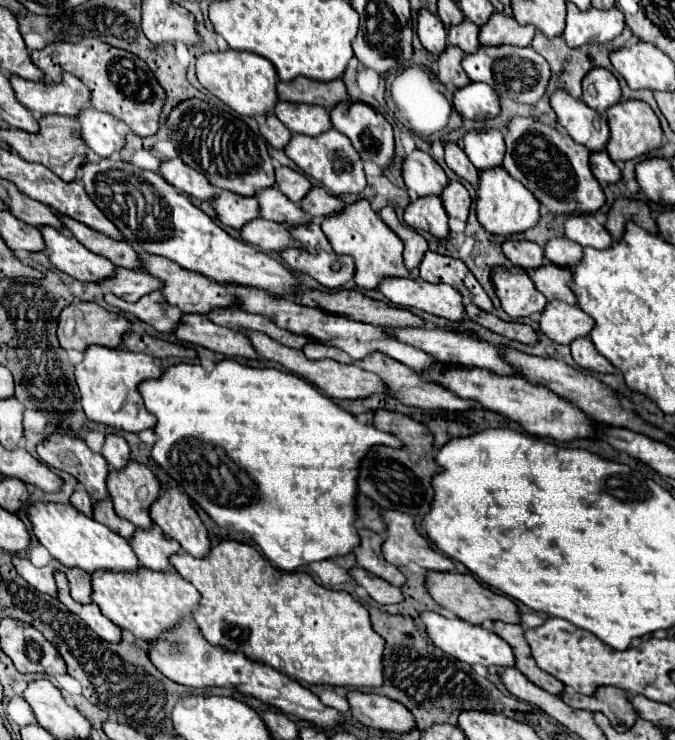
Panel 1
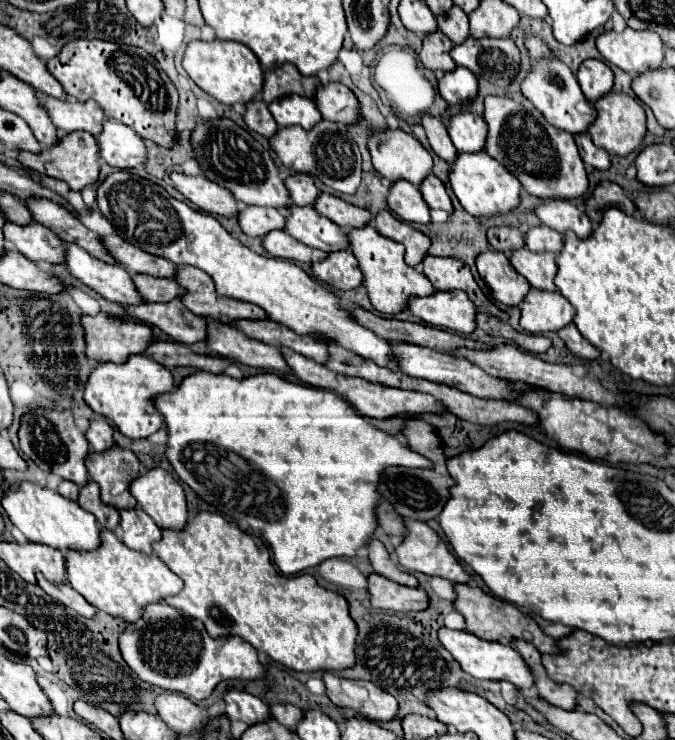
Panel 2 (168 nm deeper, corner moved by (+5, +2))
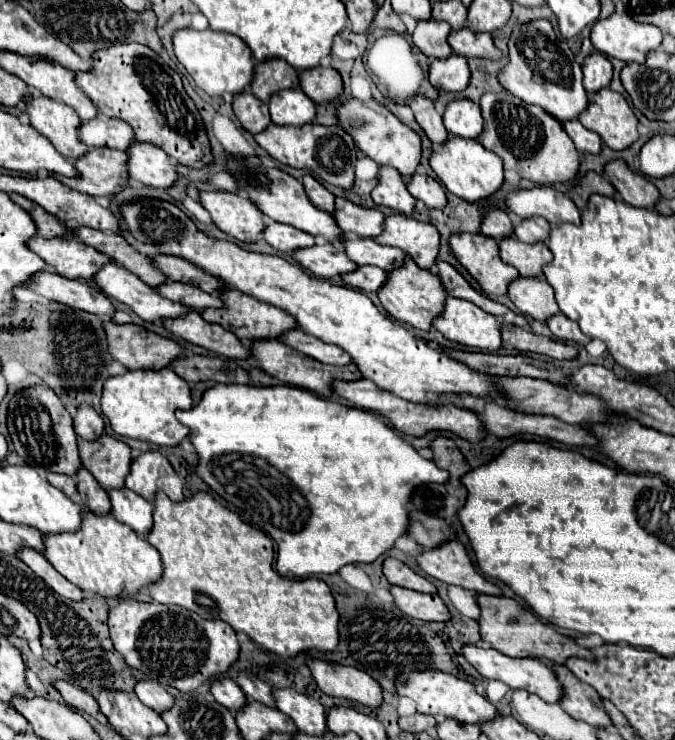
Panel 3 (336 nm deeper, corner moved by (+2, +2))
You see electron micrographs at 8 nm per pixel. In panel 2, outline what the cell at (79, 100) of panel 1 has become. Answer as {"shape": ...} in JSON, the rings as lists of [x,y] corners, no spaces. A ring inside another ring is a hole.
{"shape":[[[38,95],[40,105],[46,109],[48,117],[52,117],[54,127],[60,133],[68,131],[88,131],[98,135],[102,131],[102,121],[106,119],[96,101],[78,101],[78,99],[52,99],[48,95]]]}

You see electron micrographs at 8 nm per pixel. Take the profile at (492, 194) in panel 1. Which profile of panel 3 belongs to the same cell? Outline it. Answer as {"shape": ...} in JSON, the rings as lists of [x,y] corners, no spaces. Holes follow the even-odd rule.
{"shape":[[[449,137],[443,145],[439,145],[431,153],[429,165],[437,173],[437,177],[441,179],[441,183],[451,193],[455,193],[457,197],[461,197],[465,201],[477,201],[477,199],[489,197],[503,183],[503,163],[501,163],[501,159],[495,153],[483,149],[477,139]]]}

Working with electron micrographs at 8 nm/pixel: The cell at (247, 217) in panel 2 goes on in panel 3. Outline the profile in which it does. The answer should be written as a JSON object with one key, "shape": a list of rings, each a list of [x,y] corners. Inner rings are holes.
{"shape":[[[269,223],[269,227],[263,231],[265,241],[277,249],[279,253],[293,253],[297,249],[305,249],[315,245],[313,235],[303,233],[291,225],[283,225],[283,223]]]}

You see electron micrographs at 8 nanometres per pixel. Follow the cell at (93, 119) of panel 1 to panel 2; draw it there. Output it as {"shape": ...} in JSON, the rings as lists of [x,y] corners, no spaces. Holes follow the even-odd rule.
{"shape":[[[106,119],[102,133],[96,135],[100,157],[118,169],[136,167],[146,161],[146,147],[142,143],[142,137],[136,135],[130,127],[124,127],[124,123]]]}

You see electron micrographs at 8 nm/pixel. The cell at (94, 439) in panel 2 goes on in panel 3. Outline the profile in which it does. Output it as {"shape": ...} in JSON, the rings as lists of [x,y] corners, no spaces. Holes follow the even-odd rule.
{"shape":[[[81,403],[77,407],[77,415],[73,417],[73,427],[75,427],[75,433],[87,441],[93,441],[97,437],[101,437],[103,433],[103,419],[101,415],[87,403]]]}

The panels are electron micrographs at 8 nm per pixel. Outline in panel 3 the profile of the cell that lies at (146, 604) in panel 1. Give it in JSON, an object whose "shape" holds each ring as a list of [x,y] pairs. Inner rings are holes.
{"shape":[[[83,509],[83,523],[79,531],[43,535],[45,559],[71,583],[83,591],[91,591],[101,597],[125,597],[135,595],[149,583],[161,577],[163,565],[159,551],[139,537],[131,527],[121,525],[111,513],[95,515]]]}

